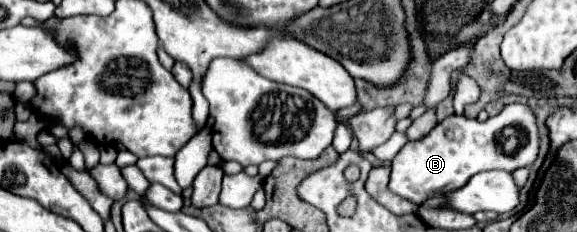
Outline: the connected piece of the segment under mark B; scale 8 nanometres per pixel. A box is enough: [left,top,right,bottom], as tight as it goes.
[390,103,540,205]

